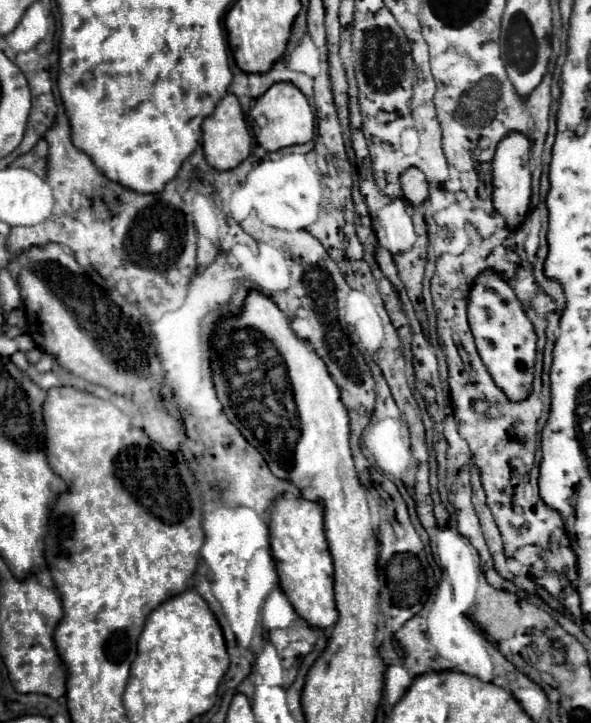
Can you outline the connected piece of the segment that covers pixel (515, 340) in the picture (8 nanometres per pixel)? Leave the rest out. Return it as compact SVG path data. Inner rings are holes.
M484 270L484 274L480 274L472 284L468 296L468 324L474 334L478 354L494 382L506 392L510 400L524 400L534 380L536 334L514 290L494 270Z

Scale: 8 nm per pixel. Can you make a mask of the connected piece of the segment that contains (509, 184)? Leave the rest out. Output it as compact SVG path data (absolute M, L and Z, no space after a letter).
M510 132L506 134L496 148L494 154L494 162L492 162L492 184L494 184L494 208L506 218L510 228L520 226L520 222L524 220L524 216L528 214L530 208L530 168L528 168L528 160L530 160L530 140L520 134L520 132Z

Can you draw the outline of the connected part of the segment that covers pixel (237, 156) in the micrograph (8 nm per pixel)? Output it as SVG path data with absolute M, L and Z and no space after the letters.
M226 94L220 104L216 106L216 110L204 118L202 122L202 148L204 148L204 156L208 160L208 164L216 170L232 170L236 168L248 154L250 154L250 146L252 146L252 138L240 108L240 102L234 94Z

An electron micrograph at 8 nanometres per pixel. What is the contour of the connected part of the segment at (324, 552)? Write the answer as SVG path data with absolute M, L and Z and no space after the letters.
M278 498L270 512L270 546L272 556L276 560L276 572L280 578L280 584L294 606L294 610L312 626L312 628L330 628L334 626L338 618L338 610L334 604L334 568L332 568L332 556L328 550L328 542L324 536L324 512L318 502L310 502L306 498Z

